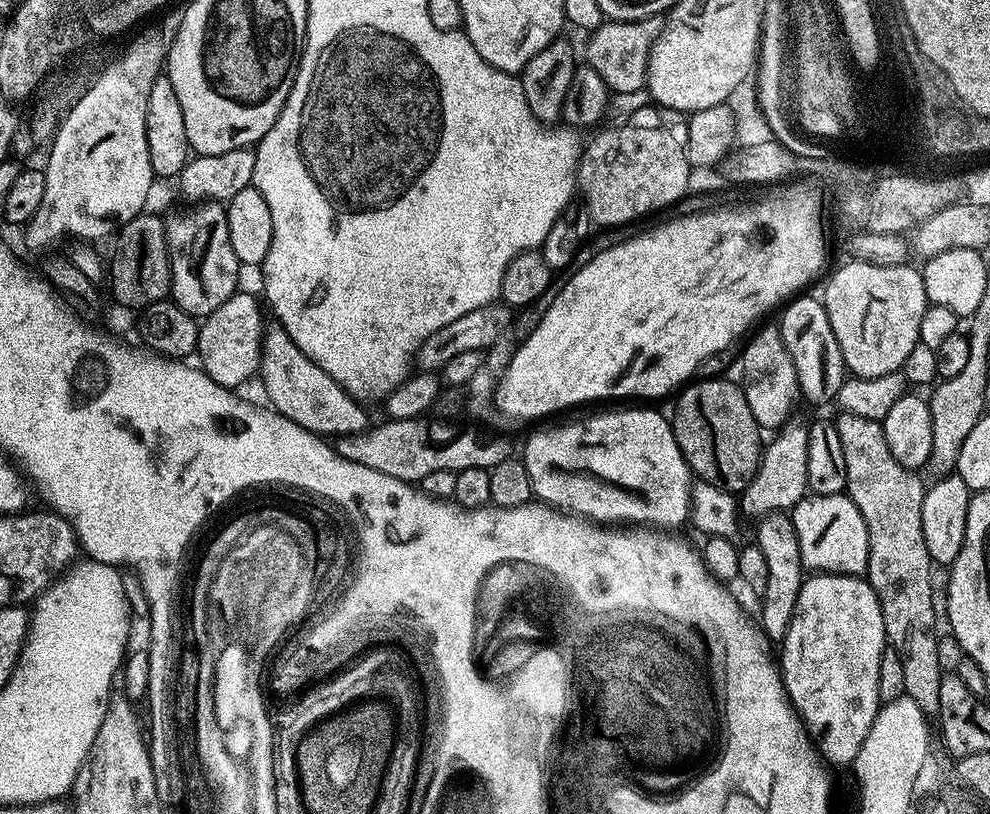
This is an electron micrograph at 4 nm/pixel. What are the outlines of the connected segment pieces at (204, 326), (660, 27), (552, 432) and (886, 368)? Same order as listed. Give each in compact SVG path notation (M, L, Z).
M238 290L226 302L222 302L222 306L218 306L218 310L214 310L210 315L203 317L200 324L200 346L198 349L199 367L214 382L218 382L218 386L239 389L239 384L244 384L248 379L255 377L260 370L260 351L264 346L264 338L266 333L266 323L264 324L264 316L260 313L261 301L251 296L244 290Z
M648 16L645 20L608 20L587 37L587 67L598 70L609 93L630 94L648 82L648 59L652 47L664 32L665 17Z
M624 408L621 412L604 412L601 416L590 417L589 420L576 420L573 424L562 425L561 428L544 428L541 432L534 433L525 442L522 459L530 474L533 497L539 503L564 514L571 514L576 518L587 518L600 526L651 526L656 530L674 530L670 528L689 523L694 473L689 468L686 458L674 438L669 417L663 416L660 412L655 412L652 408Z
M844 262L828 280L822 303L828 311L830 326L838 346L842 350L844 367L852 376L878 378L903 369L910 350L920 343L922 314L928 309L928 295L924 289L924 277L919 271L908 268L907 263L898 266L870 266L866 262Z

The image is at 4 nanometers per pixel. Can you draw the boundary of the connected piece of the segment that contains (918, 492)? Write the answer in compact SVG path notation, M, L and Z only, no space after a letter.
M840 412L837 417L835 417L834 423L838 430L838 439L842 441L842 455L846 458L846 482L848 483L846 495L854 502L854 506L858 506L858 510L866 522L866 534L868 535L868 571L866 579L868 585L876 591L876 597L880 603L882 622L884 623L884 639L887 647L893 648L902 658L902 670L904 671L906 681L904 695L909 696L914 702L918 702L918 706L925 714L939 713L938 686L940 685L942 673L938 666L938 654L936 653L936 641L938 639L938 632L935 632L936 600L932 597L932 571L934 571L934 565L930 554L926 550L926 538L922 538L922 502L924 501L924 493L926 491L925 481L920 481L916 477L919 475L913 469L902 466L902 462L898 462L898 458L894 458L894 454L890 454L890 446L886 446L886 434L881 421L871 420L870 418L858 418L858 414L850 414L849 412Z

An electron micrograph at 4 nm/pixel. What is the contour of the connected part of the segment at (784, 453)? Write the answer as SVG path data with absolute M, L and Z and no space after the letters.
M795 418L781 425L772 441L762 448L760 465L754 478L747 485L738 500L743 517L758 520L770 514L783 513L795 508L808 492L808 429L809 425L799 424Z

